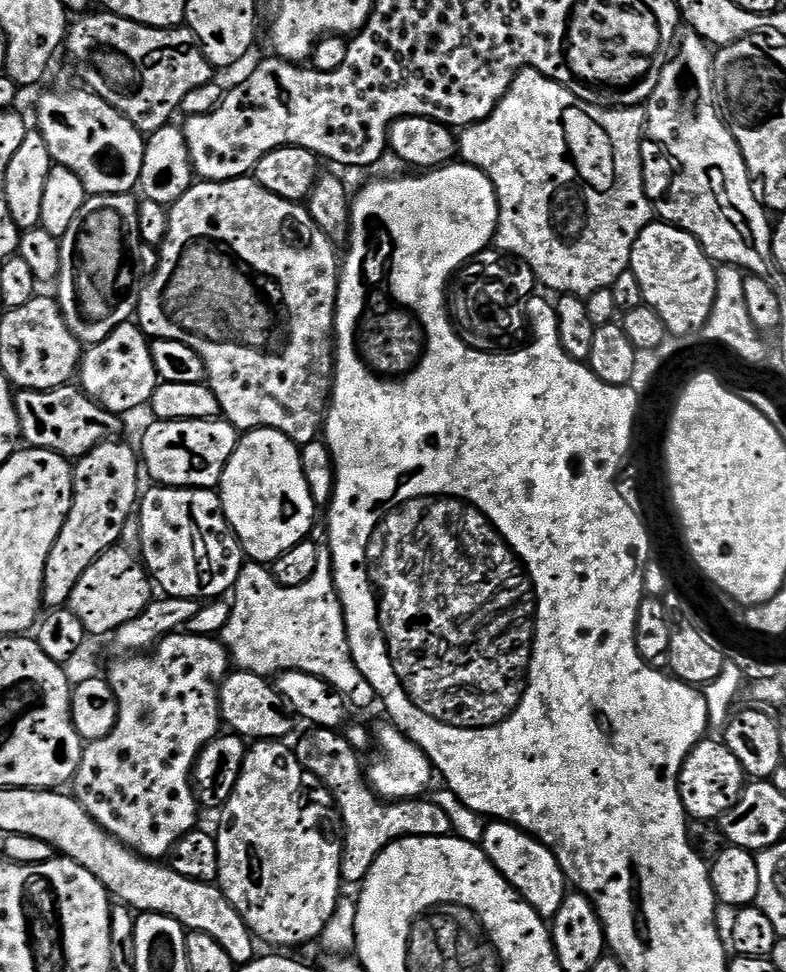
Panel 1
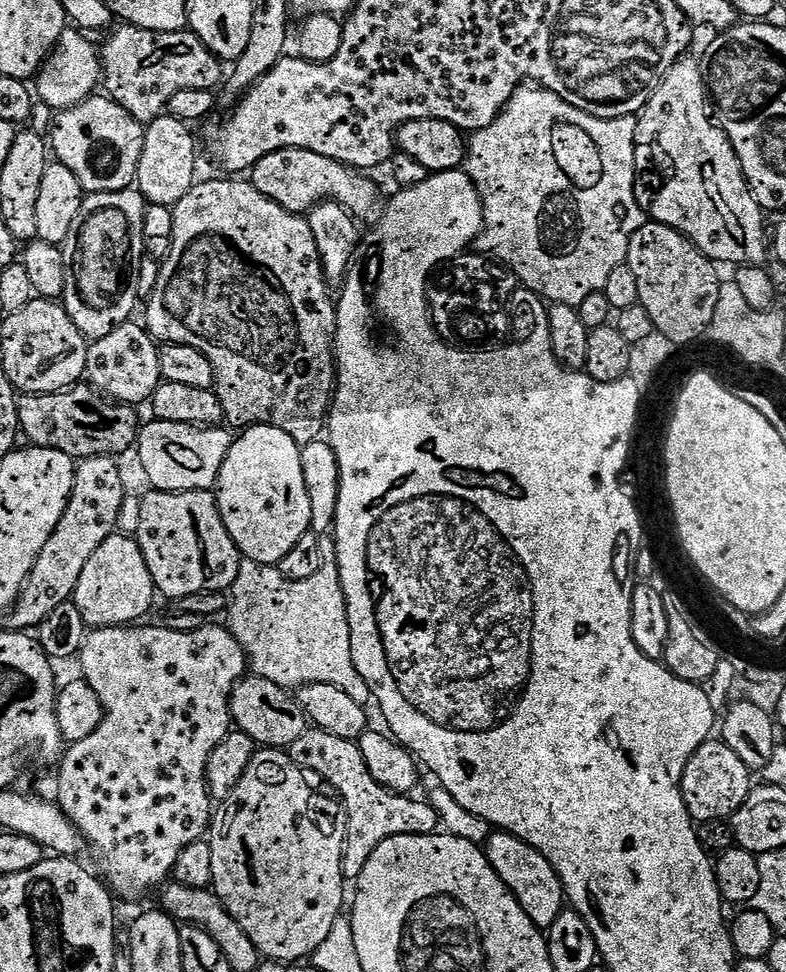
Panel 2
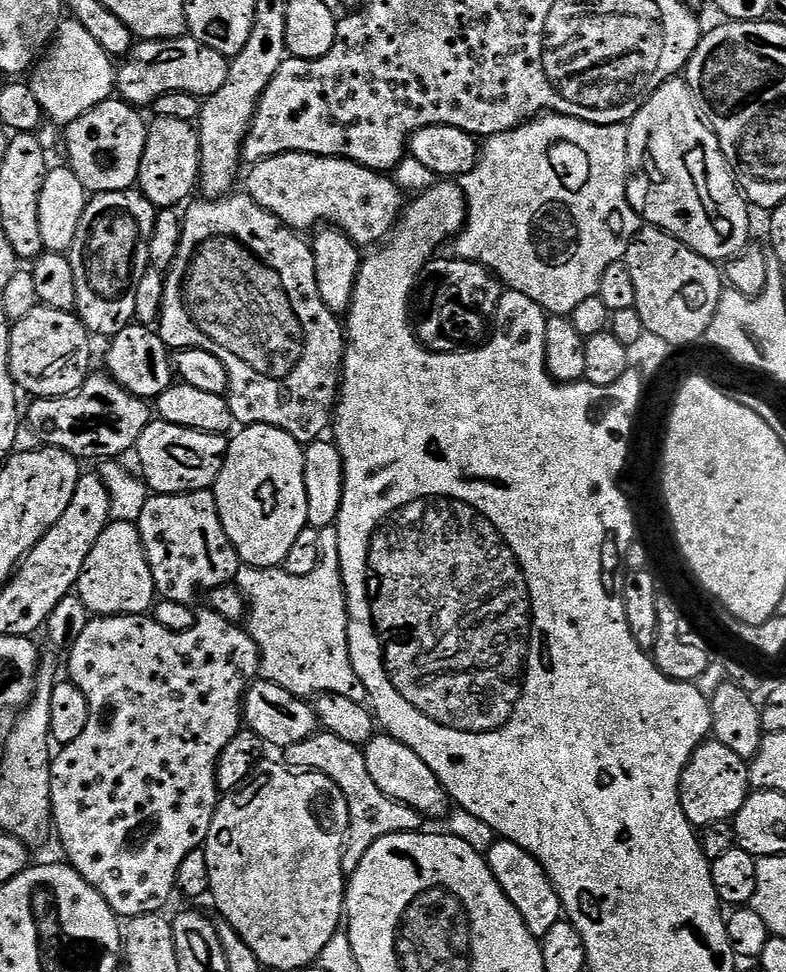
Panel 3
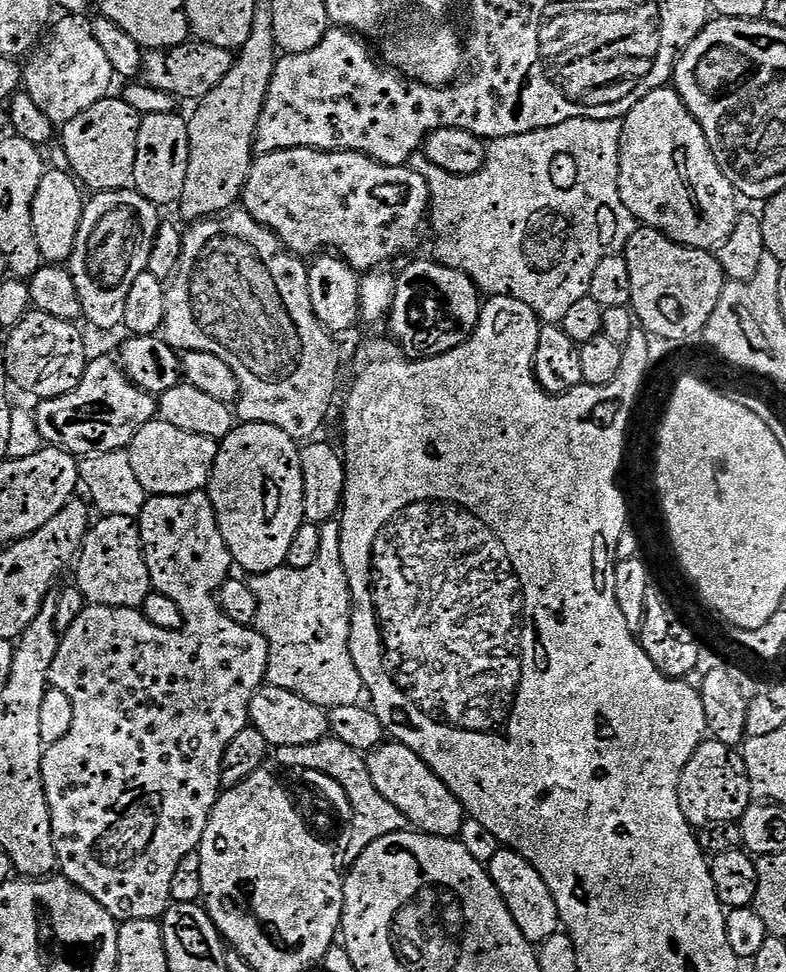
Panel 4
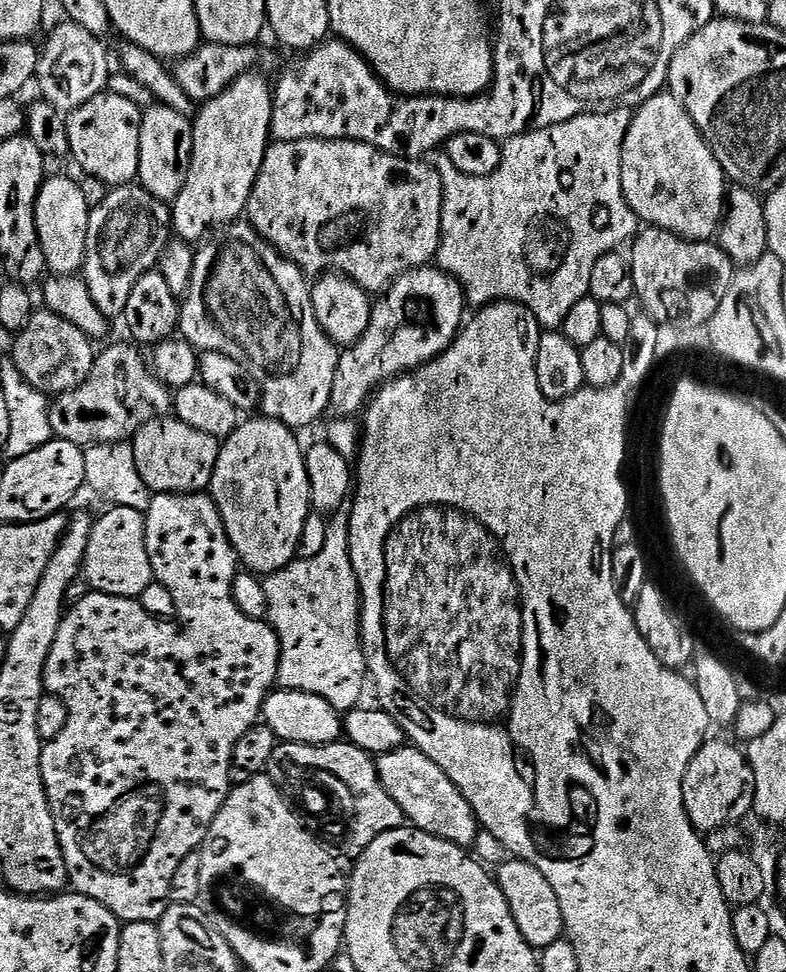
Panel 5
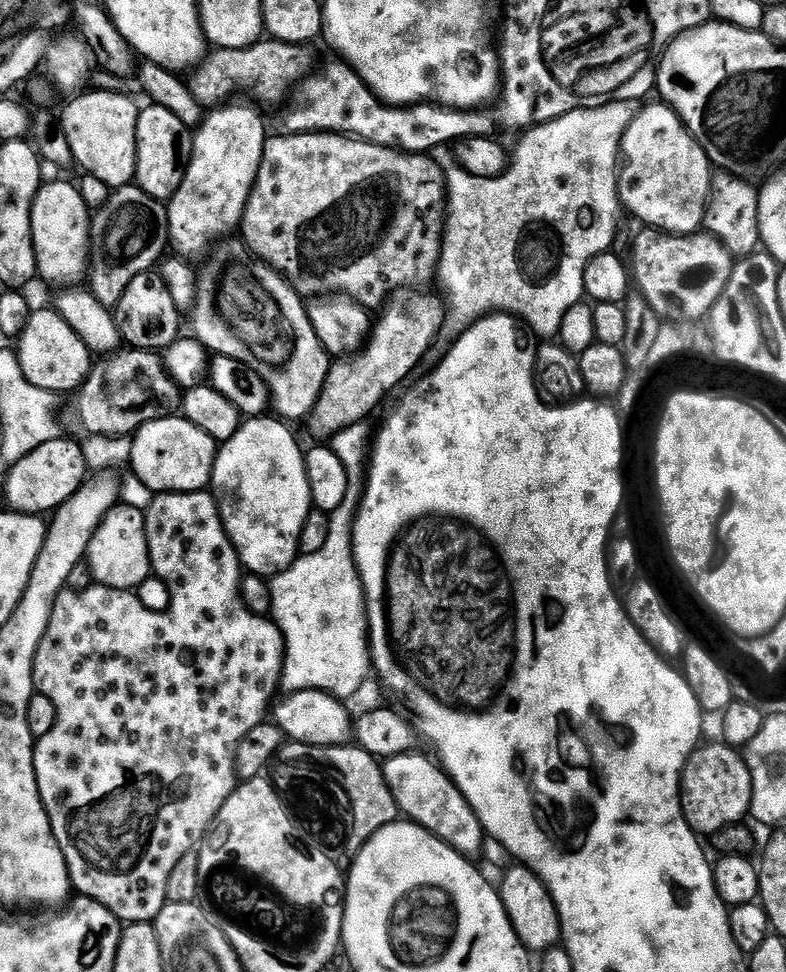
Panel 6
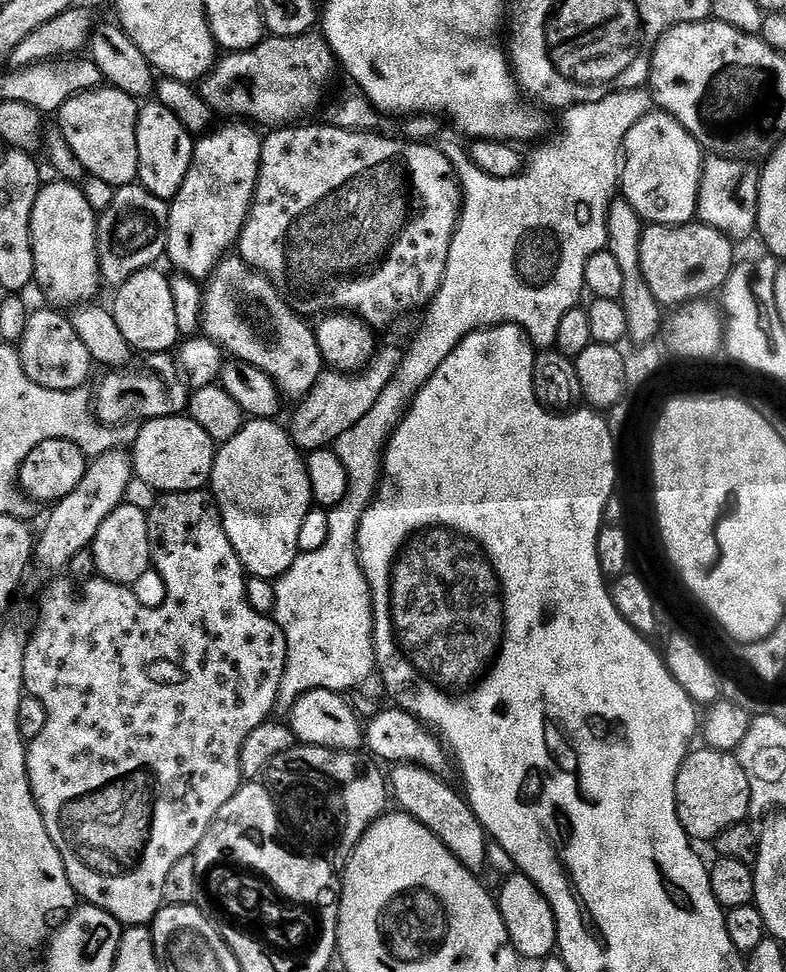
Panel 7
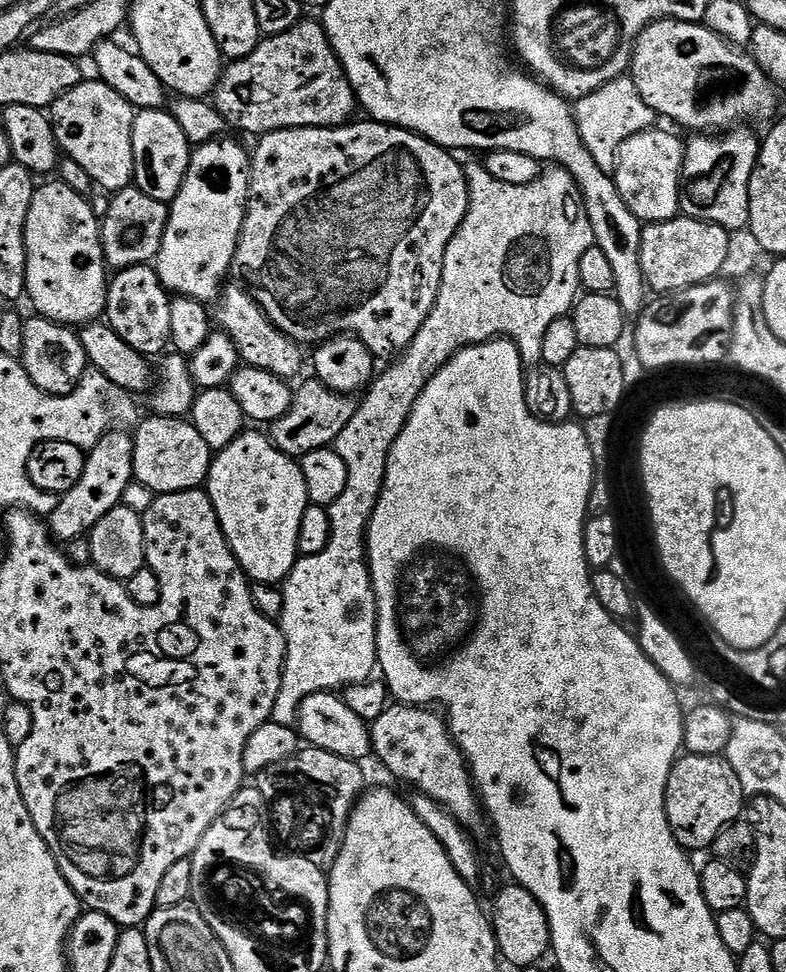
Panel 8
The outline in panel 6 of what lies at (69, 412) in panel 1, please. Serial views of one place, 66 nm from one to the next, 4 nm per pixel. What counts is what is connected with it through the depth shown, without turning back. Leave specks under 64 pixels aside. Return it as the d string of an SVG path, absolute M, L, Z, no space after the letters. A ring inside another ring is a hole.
M141 348L122 350L109 358L101 359L79 389L79 396L76 412L80 415L80 424L85 428L85 433L96 436L127 437L143 424L175 413L182 404L182 389L164 367L163 359L155 351L144 351Z

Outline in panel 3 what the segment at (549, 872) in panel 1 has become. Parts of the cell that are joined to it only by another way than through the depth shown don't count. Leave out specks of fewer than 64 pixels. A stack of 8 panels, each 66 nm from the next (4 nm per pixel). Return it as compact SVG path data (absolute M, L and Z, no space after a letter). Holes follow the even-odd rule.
M497 839L489 849L486 859L498 886L510 898L514 910L522 914L522 922L526 922L526 930L538 938L550 934L551 928L562 918L560 899L546 874L546 870L522 846L518 846L509 840Z

